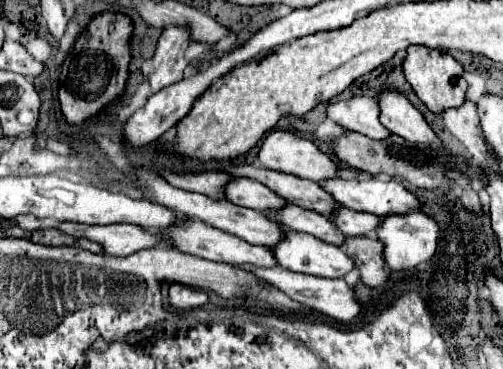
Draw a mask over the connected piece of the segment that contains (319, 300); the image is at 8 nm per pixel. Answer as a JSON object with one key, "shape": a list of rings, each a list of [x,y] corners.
{"shape":[[[237,266],[245,272],[251,272],[255,274],[259,280],[271,284],[273,288],[281,290],[283,294],[287,294],[291,300],[295,302],[301,302],[305,306],[309,306],[311,310],[317,310],[321,314],[327,314],[335,320],[341,320],[341,322],[351,322],[359,312],[361,312],[361,306],[355,298],[355,292],[353,288],[343,280],[329,280],[329,278],[317,278],[317,276],[307,276],[307,274],[297,274],[297,272],[289,272],[289,270],[283,270],[281,266],[273,266],[273,268],[257,268],[257,266]]]}

